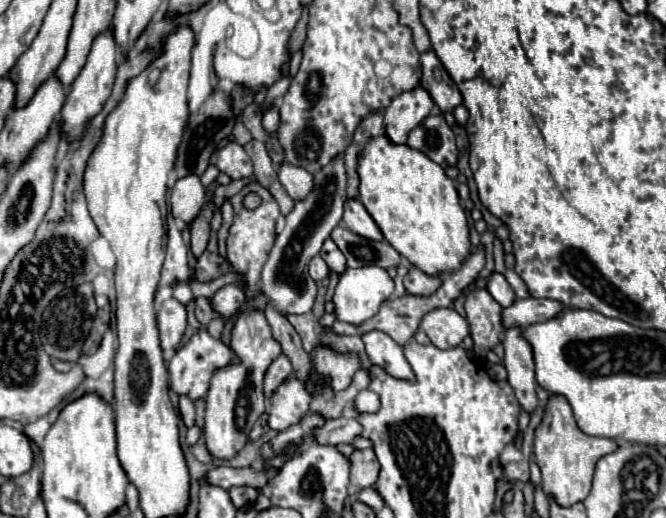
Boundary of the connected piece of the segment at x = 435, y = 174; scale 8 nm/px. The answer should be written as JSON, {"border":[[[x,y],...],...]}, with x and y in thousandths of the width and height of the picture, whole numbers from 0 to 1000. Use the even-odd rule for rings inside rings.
{"border":[[[568,261],[553,268],[547,288],[541,292],[541,307],[535,315],[535,334],[541,346],[538,384],[547,392],[556,419],[571,438],[577,461],[622,515],[637,523],[640,531],[655,531],[664,523],[688,519],[694,504],[706,488],[706,461],[703,461],[703,431],[697,403],[691,400],[688,369],[682,349],[667,334],[667,326],[640,303],[634,292],[619,288],[613,280],[598,280],[583,268],[583,261]]]}

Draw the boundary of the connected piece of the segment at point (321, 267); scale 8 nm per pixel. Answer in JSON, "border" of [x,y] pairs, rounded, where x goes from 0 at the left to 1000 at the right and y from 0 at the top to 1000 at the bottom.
{"border":[[[474,492],[468,504],[465,504],[465,535],[471,542],[480,542],[480,539],[489,539],[492,535],[492,512],[486,508],[486,500],[480,492]]]}

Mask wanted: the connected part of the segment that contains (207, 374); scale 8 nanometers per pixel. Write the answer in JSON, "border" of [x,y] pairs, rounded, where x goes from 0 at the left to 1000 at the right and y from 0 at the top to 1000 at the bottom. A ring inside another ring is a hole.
{"border":[[[300,635],[276,670],[270,670],[264,678],[264,685],[252,697],[252,716],[255,716],[255,747],[267,759],[267,763],[279,763],[288,774],[303,770],[312,751],[315,751],[315,732],[321,724],[321,716],[342,708],[348,701],[357,701],[357,685],[351,685],[351,678],[336,666],[327,654],[318,654],[312,647],[309,635]]]}

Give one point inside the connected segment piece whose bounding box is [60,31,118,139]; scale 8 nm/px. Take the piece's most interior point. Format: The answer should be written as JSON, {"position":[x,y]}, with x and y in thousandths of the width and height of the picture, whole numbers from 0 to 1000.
{"position":[134,178]}

